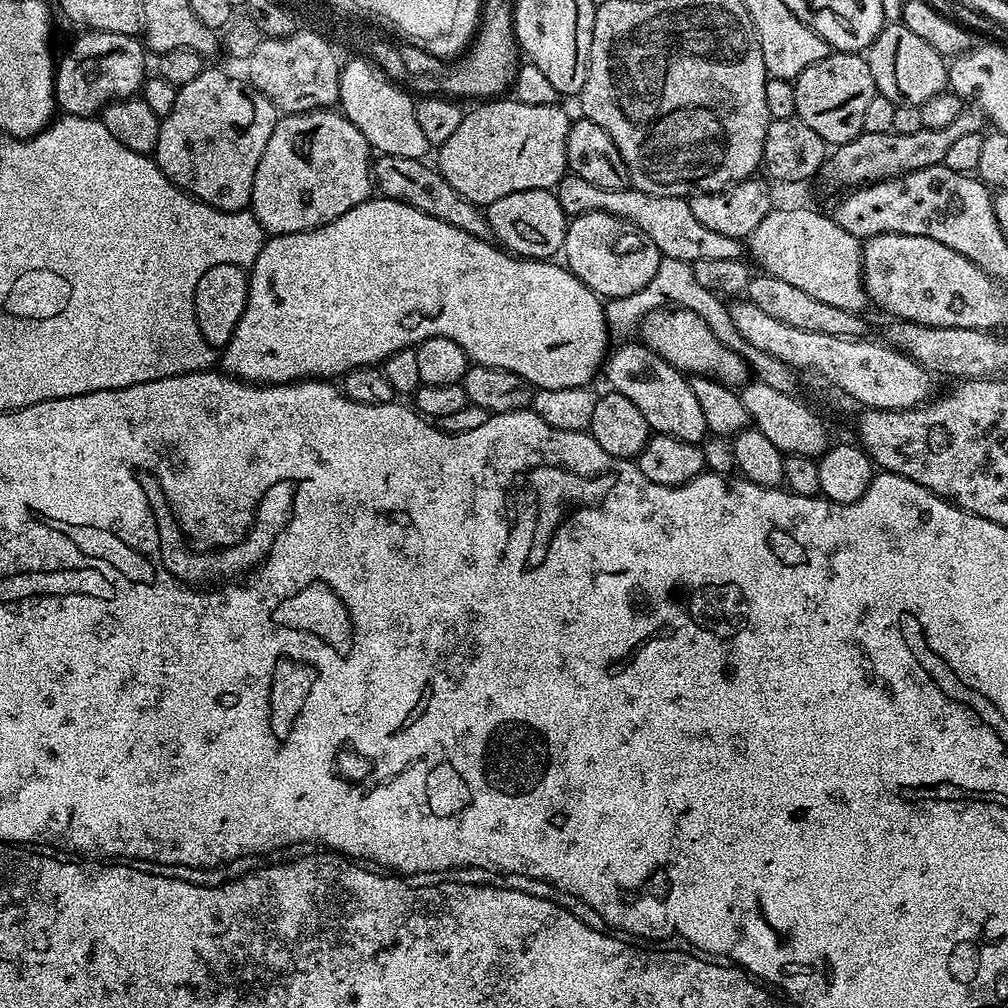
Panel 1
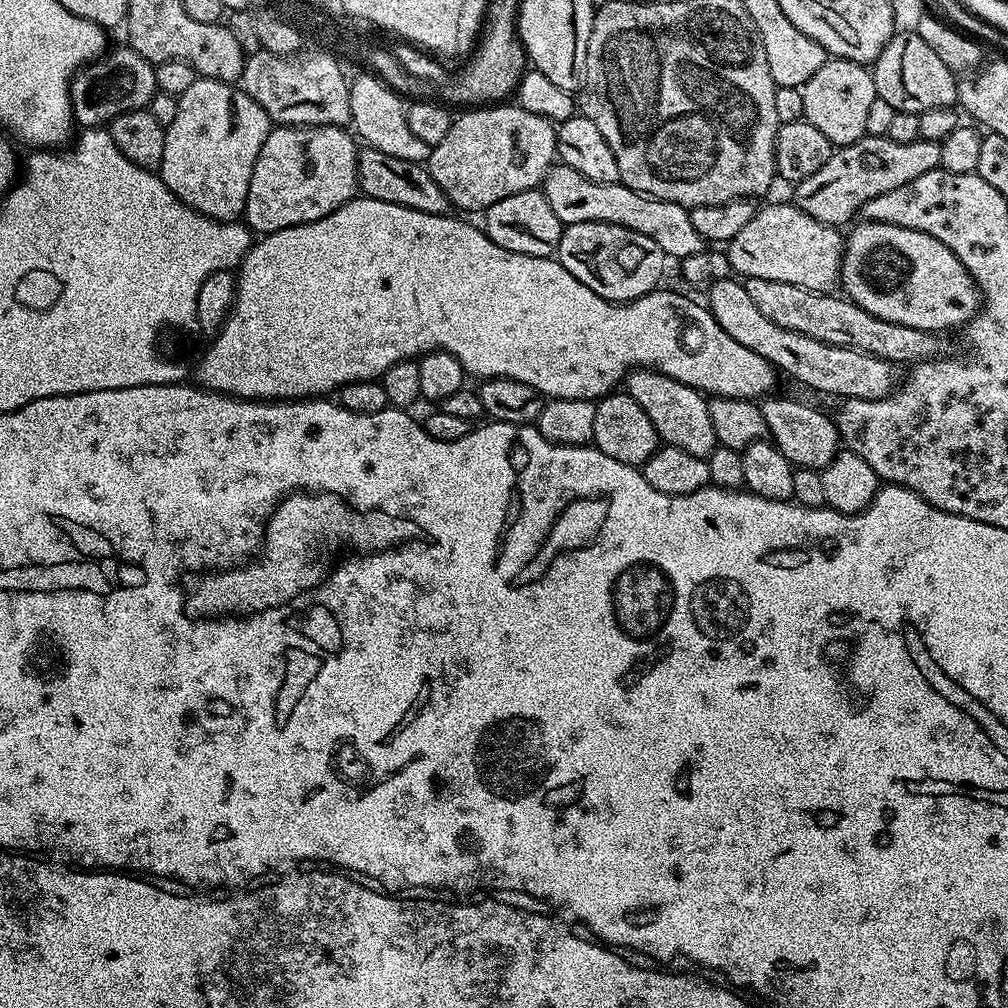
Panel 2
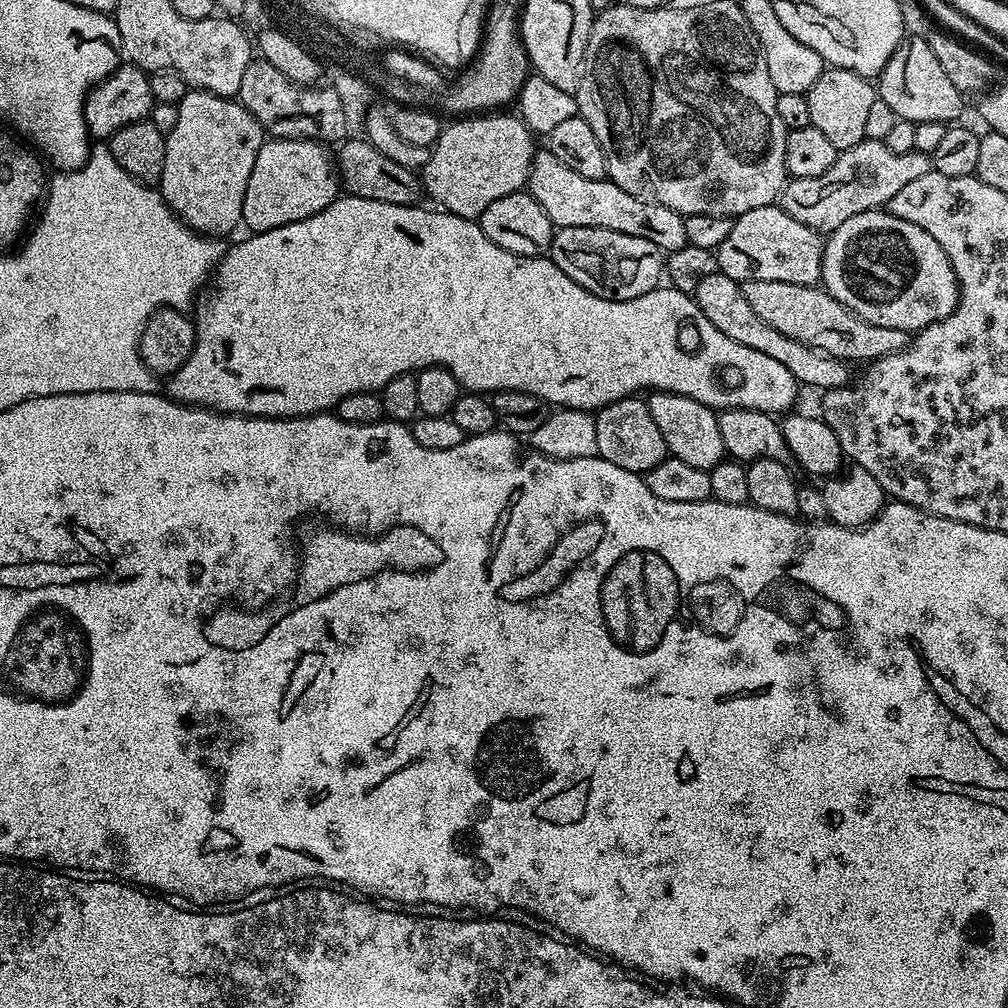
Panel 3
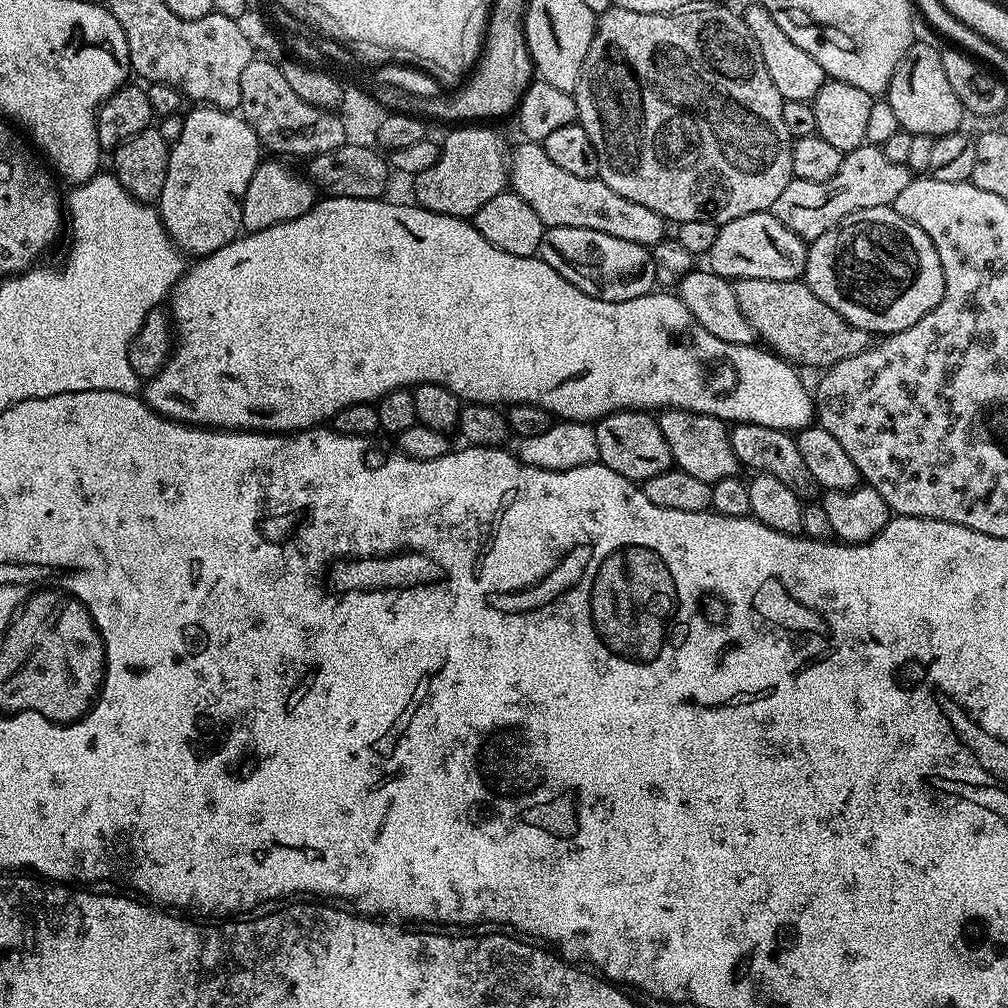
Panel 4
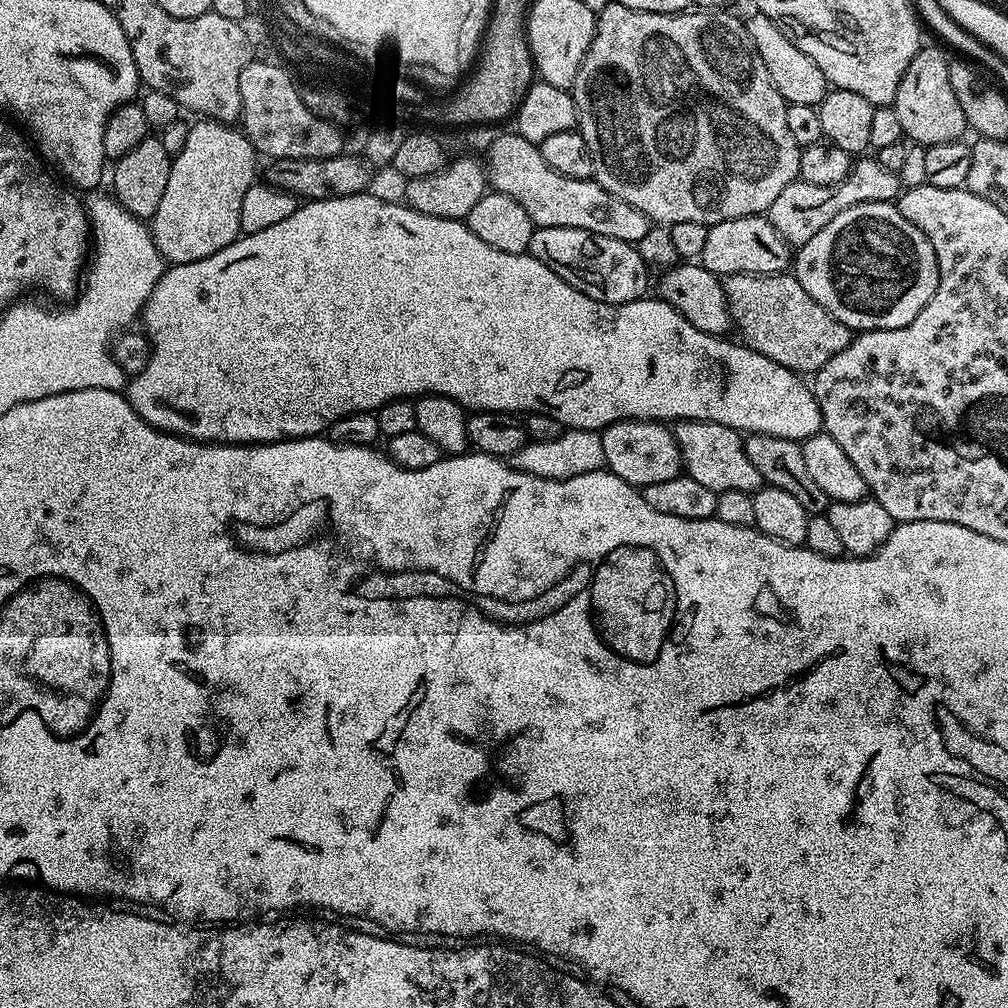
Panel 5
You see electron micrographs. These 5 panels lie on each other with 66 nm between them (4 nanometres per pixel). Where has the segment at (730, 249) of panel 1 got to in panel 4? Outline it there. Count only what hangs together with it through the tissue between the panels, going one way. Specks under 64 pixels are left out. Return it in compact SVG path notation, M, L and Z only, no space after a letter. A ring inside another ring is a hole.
M520 142L517 148L515 145L511 149L510 188L550 228L589 228L626 242L643 244L649 250L666 238L666 221L663 216L654 214L650 206L638 206L638 202L614 194L614 190L599 178L578 178L578 174L562 170L562 166L557 166L550 154L546 154L540 142Z

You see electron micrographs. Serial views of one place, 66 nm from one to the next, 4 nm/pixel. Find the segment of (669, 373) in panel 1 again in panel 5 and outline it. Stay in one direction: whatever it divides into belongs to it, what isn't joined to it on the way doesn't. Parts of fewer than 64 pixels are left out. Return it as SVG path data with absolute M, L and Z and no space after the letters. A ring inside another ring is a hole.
M677 420L674 431L684 458L684 472L694 482L702 482L702 486L710 486L718 494L726 490L756 493L762 487L758 470L746 458L744 436L736 429L709 420Z

